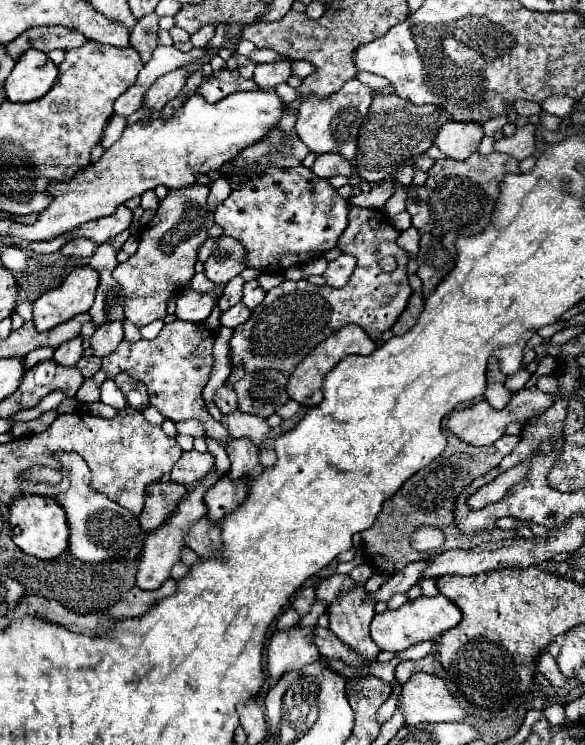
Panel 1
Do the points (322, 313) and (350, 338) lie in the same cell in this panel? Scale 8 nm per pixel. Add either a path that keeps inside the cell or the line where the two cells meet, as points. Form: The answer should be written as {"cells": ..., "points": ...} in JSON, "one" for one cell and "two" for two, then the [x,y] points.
{"cells":"two","points":[[308,354],[310,350],[313,350],[330,334],[333,334],[336,330],[341,330],[351,323],[361,326],[366,331],[366,334],[375,342]]}

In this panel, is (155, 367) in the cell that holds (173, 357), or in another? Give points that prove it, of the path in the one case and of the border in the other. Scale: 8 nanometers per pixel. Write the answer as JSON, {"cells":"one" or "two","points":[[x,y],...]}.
{"cells":"one","points":[[165,366]]}

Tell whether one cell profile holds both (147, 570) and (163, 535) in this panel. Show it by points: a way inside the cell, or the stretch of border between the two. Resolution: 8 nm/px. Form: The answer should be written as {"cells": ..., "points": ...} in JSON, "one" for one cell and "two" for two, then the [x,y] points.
{"cells":"one","points":[[155,552]]}

